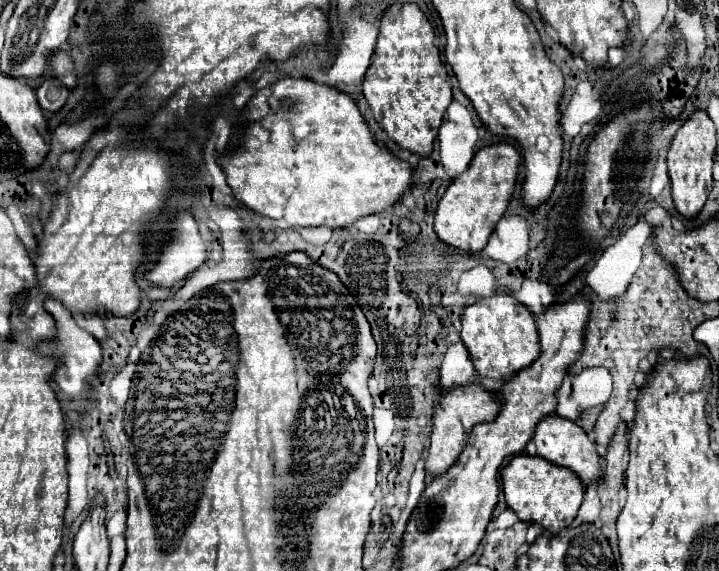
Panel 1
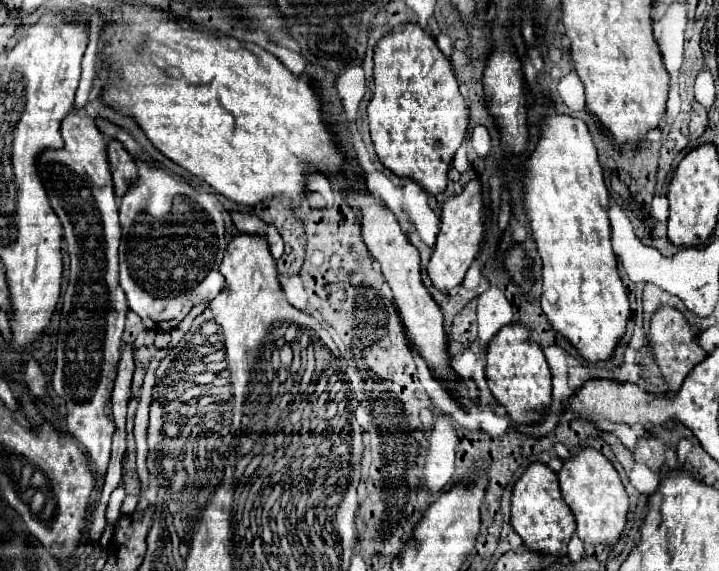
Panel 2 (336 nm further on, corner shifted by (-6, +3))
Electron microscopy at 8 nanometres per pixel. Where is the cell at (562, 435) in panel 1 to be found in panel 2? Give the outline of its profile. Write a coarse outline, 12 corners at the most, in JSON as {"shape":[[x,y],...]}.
{"shape":[[596,449],[562,463],[560,491],[584,545],[612,549],[628,495]]}

